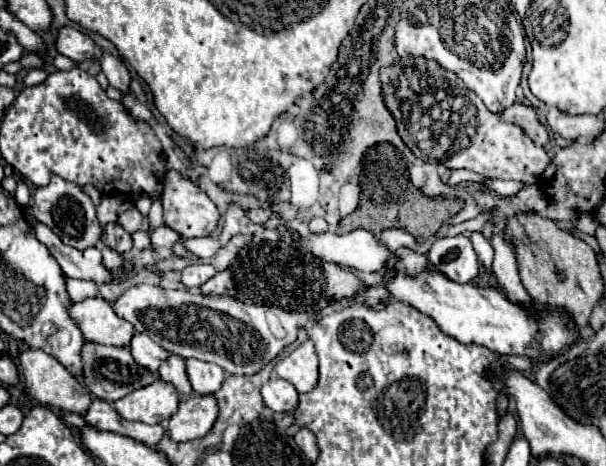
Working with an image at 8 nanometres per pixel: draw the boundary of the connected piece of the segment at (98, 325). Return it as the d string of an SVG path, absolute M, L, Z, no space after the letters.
M87 298L71 306L71 318L81 328L83 338L105 346L129 346L135 328L119 318L103 298Z

